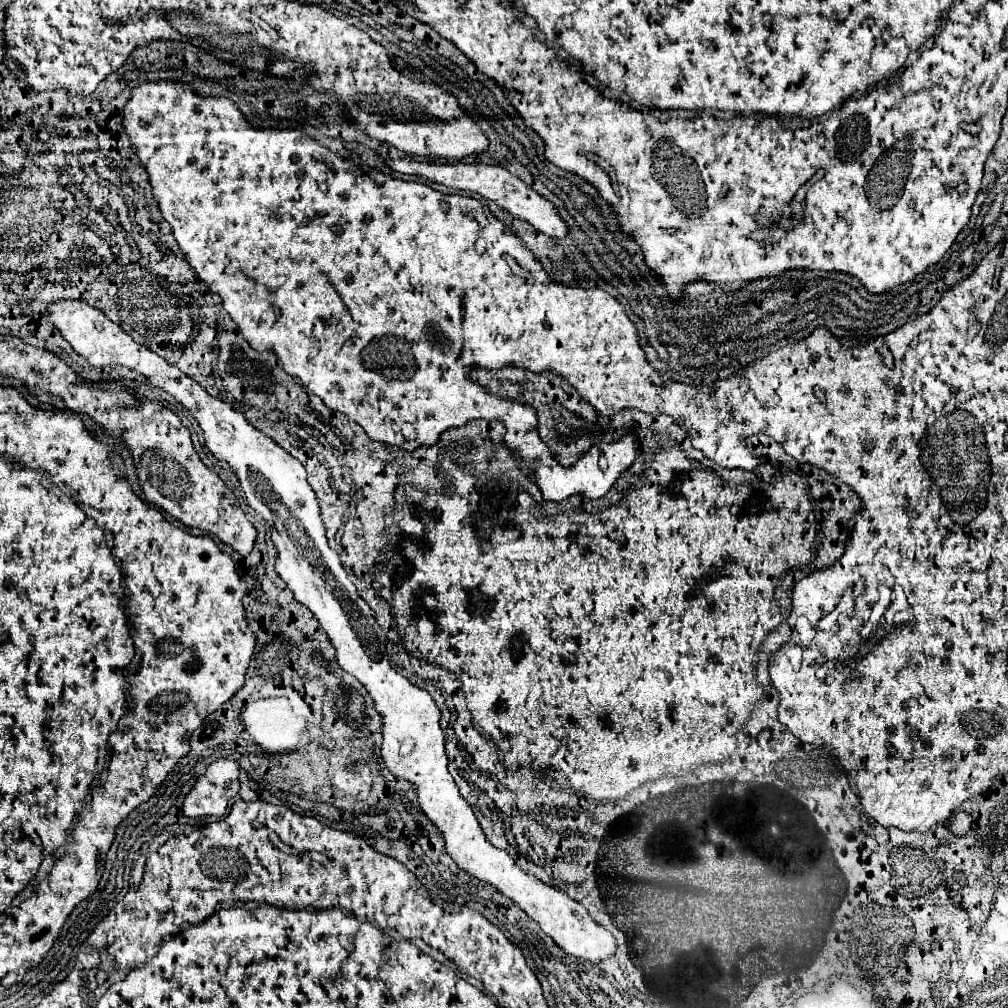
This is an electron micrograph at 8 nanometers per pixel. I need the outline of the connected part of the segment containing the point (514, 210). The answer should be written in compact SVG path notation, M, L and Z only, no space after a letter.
M396 159L390 163L390 167L394 171L400 173L408 173L408 175L422 175L434 183L452 187L452 189L460 189L460 191L470 191L470 193L478 193L486 199L492 199L494 203L498 203L502 209L506 209L508 213L512 213L514 217L520 217L524 221L528 221L532 227L536 227L540 233L548 235L548 237L556 237L556 239L564 239L570 229L564 223L564 219L560 217L558 209L544 199L540 193L536 193L530 185L526 185L522 179L518 179L516 175L508 173L504 167L500 165L468 165L468 163L452 163L452 165L444 165L444 163L420 163L414 159Z

